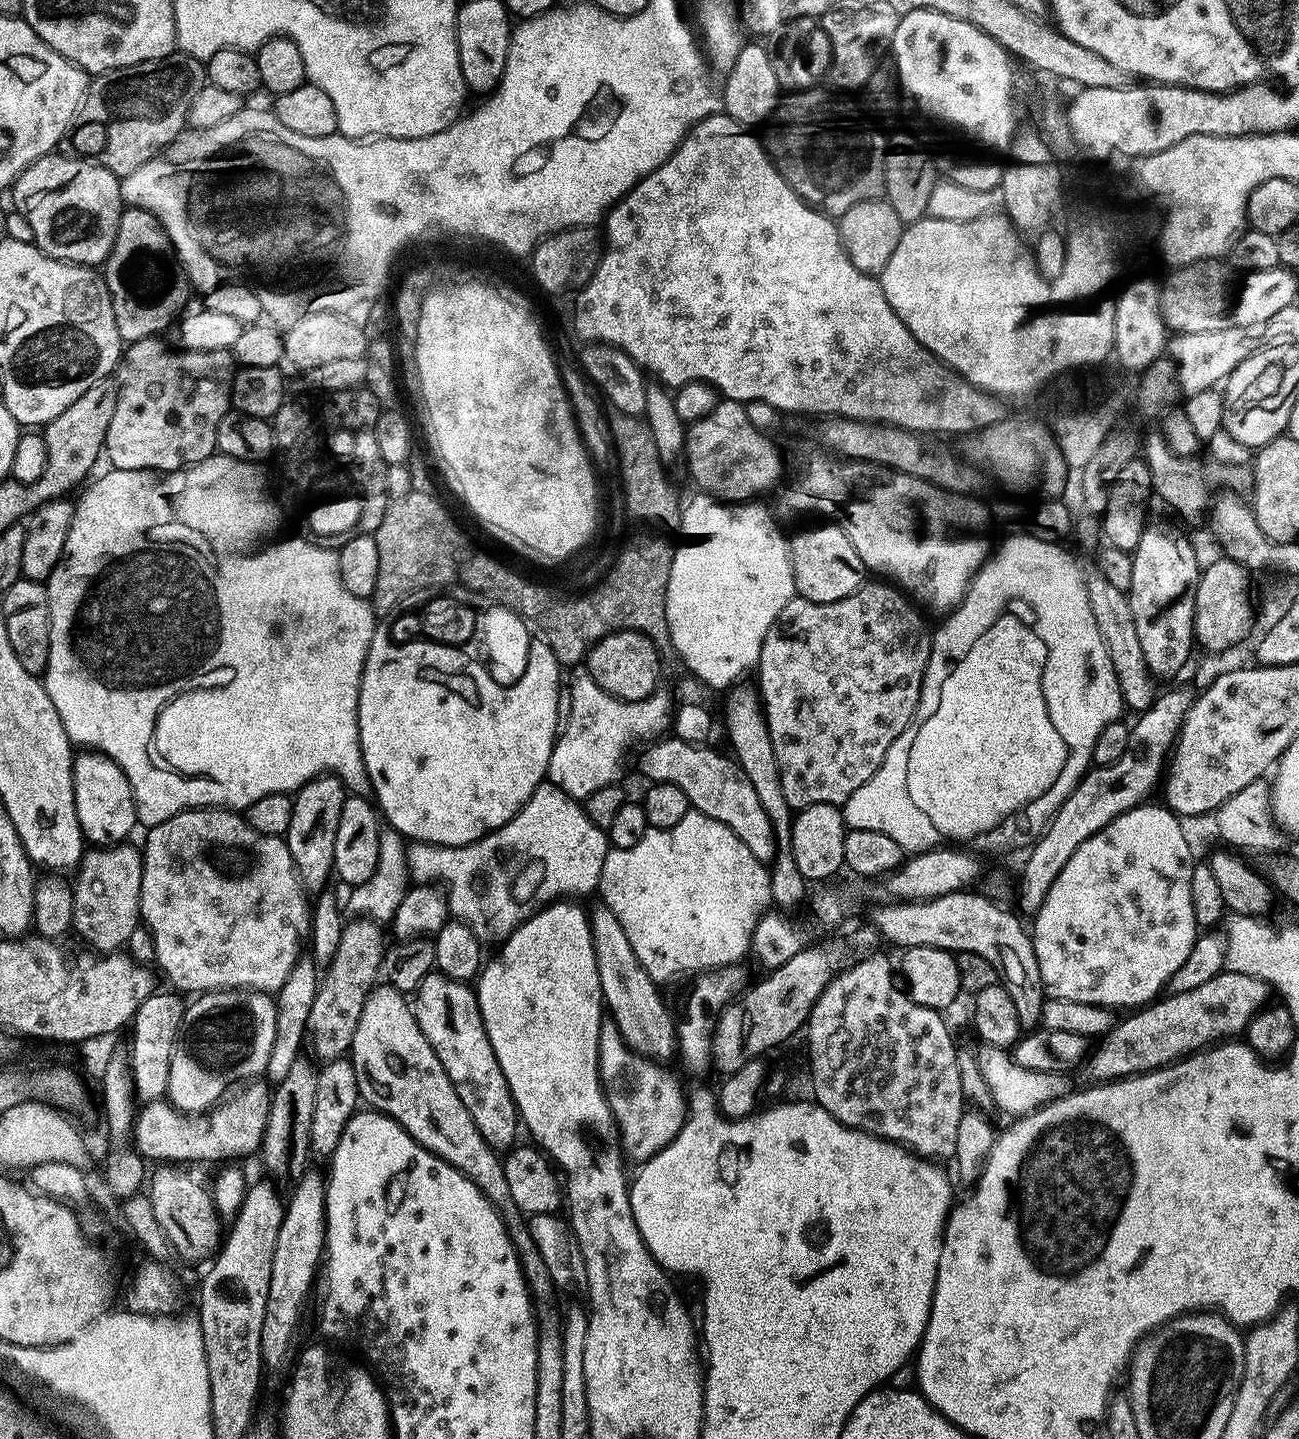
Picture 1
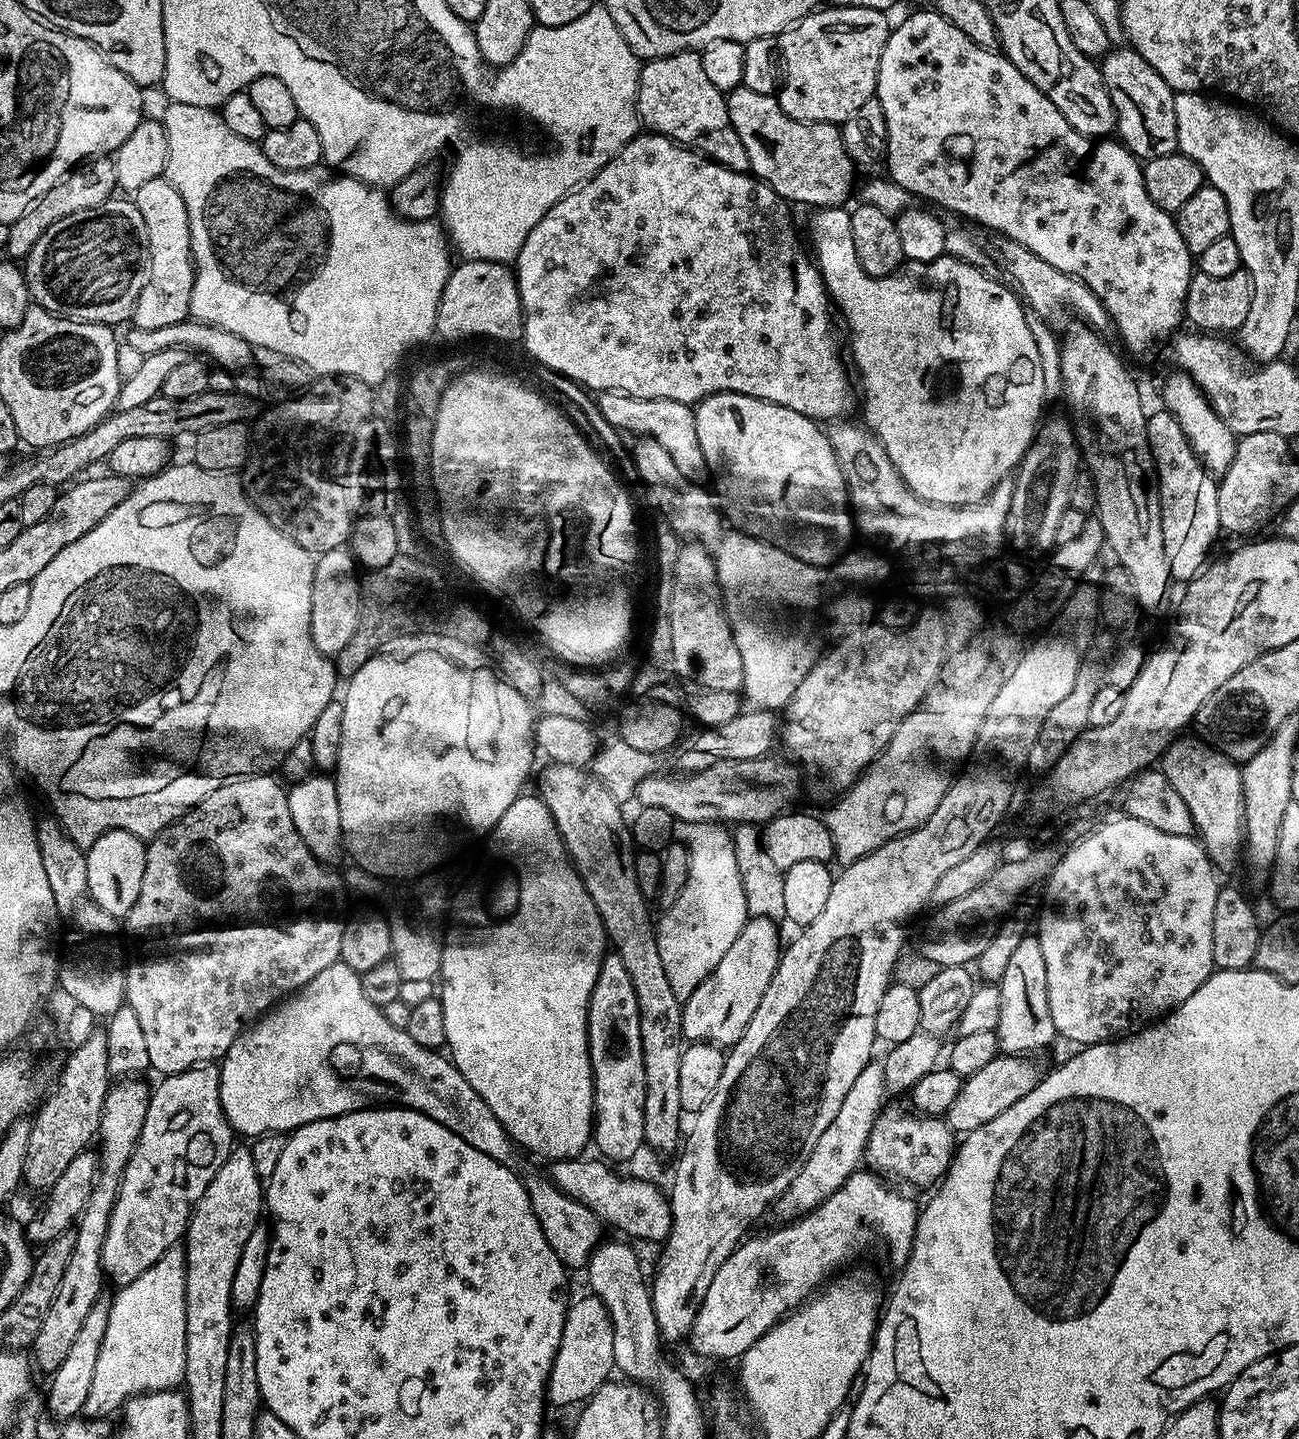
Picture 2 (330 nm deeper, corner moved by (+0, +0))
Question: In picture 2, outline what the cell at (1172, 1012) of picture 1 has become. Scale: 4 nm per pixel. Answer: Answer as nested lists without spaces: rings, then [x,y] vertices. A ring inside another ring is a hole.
[[[997,1054],[982,1070],[967,1077],[961,1086],[961,1092],[954,1098],[946,1113],[946,1119],[958,1134],[967,1134],[986,1126],[1002,1110],[1010,1110],[1018,1098],[1030,1094],[1034,1086],[1038,1086],[1042,1079],[1042,1071],[1035,1064],[1033,1057],[1028,1054]]]

